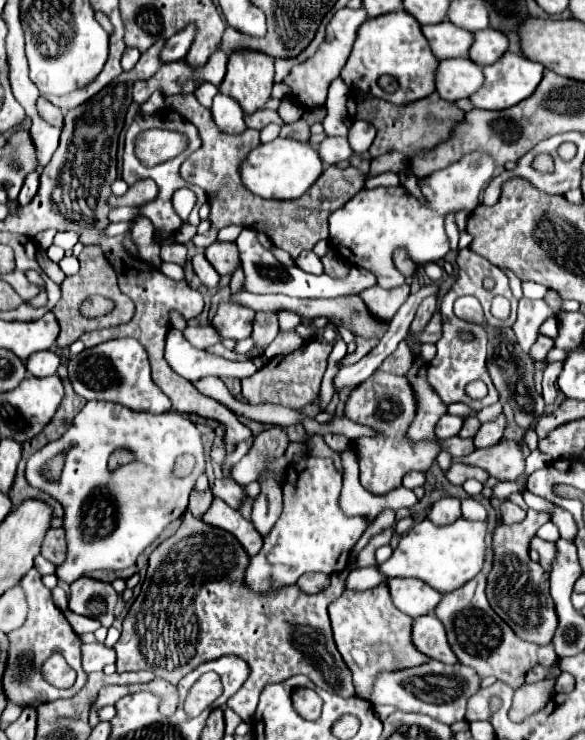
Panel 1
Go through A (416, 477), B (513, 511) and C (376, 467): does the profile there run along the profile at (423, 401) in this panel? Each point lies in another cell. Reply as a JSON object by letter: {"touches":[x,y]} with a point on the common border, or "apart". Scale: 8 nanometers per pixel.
{"A":"apart","B":"apart","C":{"touches":[414,415]}}

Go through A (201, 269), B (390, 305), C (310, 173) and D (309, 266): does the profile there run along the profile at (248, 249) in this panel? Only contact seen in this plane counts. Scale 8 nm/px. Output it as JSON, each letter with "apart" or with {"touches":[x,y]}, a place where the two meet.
{"A":"apart","B":{"touches":[366,288]},"C":"apart","D":{"touches":[308,272]}}

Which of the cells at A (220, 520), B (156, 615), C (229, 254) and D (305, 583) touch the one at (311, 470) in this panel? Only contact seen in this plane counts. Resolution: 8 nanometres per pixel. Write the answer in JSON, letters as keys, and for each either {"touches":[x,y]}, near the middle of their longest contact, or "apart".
{"A":{"touches":[260,548]},"B":{"touches":[256,593]},"C":"apart","D":{"touches":[311,573]}}

